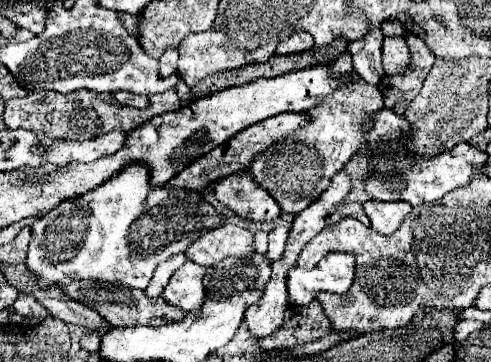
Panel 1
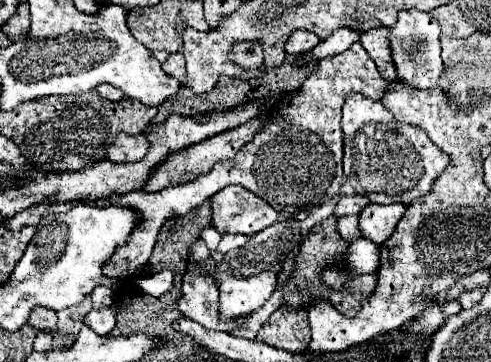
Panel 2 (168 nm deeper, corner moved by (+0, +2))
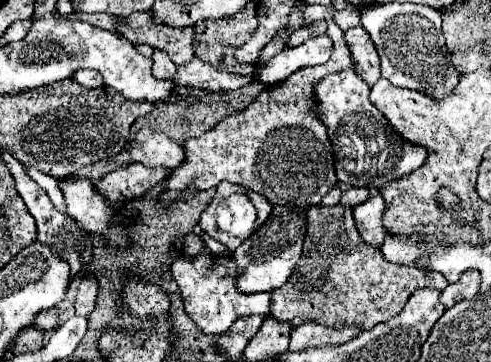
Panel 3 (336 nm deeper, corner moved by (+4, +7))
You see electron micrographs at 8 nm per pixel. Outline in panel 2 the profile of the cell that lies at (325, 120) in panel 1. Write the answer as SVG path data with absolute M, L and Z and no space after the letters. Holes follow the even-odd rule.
M354 42L344 54L336 58L320 60L316 70L304 80L304 84L290 94L290 102L272 108L268 112L270 122L264 126L256 138L244 146L232 160L218 162L208 174L186 182L184 186L170 186L160 192L132 192L132 194L112 194L110 198L96 200L98 206L108 206L108 202L120 206L132 206L140 212L142 224L132 232L126 246L120 246L112 260L106 264L104 274L108 276L134 276L144 268L154 250L162 222L172 216L184 216L192 208L200 206L204 200L212 198L216 192L230 184L240 184L246 190L264 198L280 214L308 212L314 206L328 202L340 186L346 182L342 172L342 130L340 114L348 94L364 94L372 100L382 100L386 90L384 78L376 70L376 64L368 58L360 42Z

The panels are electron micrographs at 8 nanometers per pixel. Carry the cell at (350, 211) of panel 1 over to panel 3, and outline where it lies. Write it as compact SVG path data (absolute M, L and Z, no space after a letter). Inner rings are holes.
M350 187L348 191L344 191L344 193L342 193L342 199L340 199L340 203L342 203L342 205L348 205L348 207L356 207L356 205L364 203L368 197L370 197L370 191L368 191L368 189Z

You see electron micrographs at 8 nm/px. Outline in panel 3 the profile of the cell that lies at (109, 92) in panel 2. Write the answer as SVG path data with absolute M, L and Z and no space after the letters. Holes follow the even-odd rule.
M80 69L74 73L72 77L76 83L80 83L82 87L88 87L88 89L94 89L94 87L100 87L102 85L102 77L100 73L96 71L88 71L88 69Z

